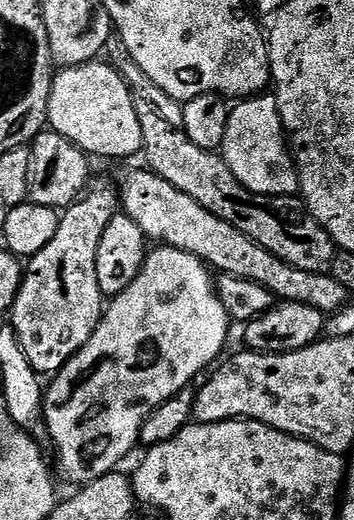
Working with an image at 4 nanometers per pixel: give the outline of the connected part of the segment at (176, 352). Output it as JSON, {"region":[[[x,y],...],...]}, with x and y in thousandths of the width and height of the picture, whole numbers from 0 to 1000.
{"region":[[[489,471],[432,477],[379,544],[302,581],[266,644],[133,735],[130,833],[158,854],[158,879],[184,921],[246,929],[319,908],[336,896],[328,892],[373,862],[387,862],[407,808],[449,779],[534,746],[540,733],[630,675],[644,656],[644,625],[644,600],[627,590],[602,527],[576,500]]]}

